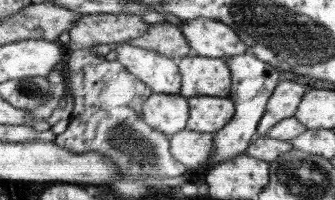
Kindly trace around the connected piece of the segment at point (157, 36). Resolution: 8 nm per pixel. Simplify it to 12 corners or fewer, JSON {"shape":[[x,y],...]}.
{"shape":[[149,25],[125,43],[176,61],[192,53],[180,28]]}

